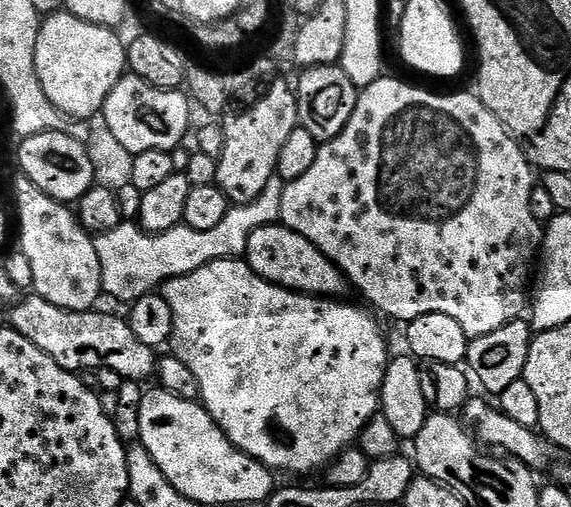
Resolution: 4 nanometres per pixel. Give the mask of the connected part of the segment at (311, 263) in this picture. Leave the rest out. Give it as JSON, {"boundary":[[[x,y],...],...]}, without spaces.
{"boundary":[[[281,223],[265,225],[252,231],[244,260],[253,273],[281,289],[293,289],[296,293],[327,299],[337,298],[348,289],[346,277],[321,251],[312,247],[304,235],[296,235],[296,231],[287,229]]]}

